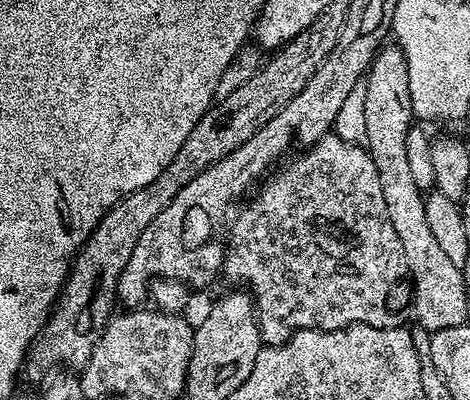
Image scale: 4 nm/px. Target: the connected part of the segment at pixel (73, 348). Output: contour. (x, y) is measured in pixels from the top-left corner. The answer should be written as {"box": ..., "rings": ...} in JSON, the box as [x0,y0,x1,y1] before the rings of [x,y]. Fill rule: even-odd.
{"box":[23,52,303,383],"rings":[[[277,52],[270,58],[273,59],[266,66],[264,63],[260,69],[253,73],[247,80],[247,84],[235,88],[235,92],[231,92],[227,101],[218,101],[215,108],[211,108],[205,113],[199,120],[199,124],[195,124],[195,128],[191,128],[191,136],[187,136],[187,140],[183,140],[183,148],[179,148],[179,152],[175,152],[175,160],[171,160],[171,164],[167,164],[167,168],[163,168],[163,172],[158,178],[151,180],[151,184],[147,184],[147,188],[139,188],[134,194],[127,195],[122,202],[116,202],[101,218],[97,229],[89,235],[89,241],[85,242],[74,255],[69,274],[58,295],[58,301],[50,311],[40,337],[33,342],[26,355],[23,374],[29,381],[41,381],[40,383],[42,383],[56,368],[67,370],[85,368],[102,331],[112,317],[113,311],[111,312],[111,310],[117,302],[118,278],[123,272],[123,268],[126,267],[127,260],[131,260],[131,252],[135,252],[135,244],[139,244],[139,236],[143,232],[143,228],[147,228],[147,224],[151,224],[151,220],[155,220],[155,216],[159,216],[159,212],[163,212],[163,208],[167,208],[167,204],[171,204],[171,200],[175,200],[179,191],[187,184],[191,184],[191,180],[195,180],[195,176],[199,176],[199,172],[203,172],[207,167],[230,154],[242,142],[246,142],[260,128],[262,122],[274,118],[297,95],[303,82],[300,77],[297,79],[295,71],[289,70],[288,56],[285,55],[285,52]],[[229,105],[233,105],[237,109],[237,114],[228,114]]]}

